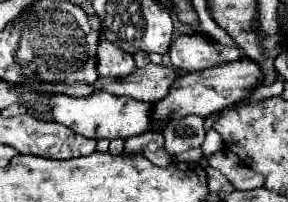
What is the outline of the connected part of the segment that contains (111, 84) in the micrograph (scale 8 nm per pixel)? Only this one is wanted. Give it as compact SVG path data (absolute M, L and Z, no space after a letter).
M148 64L146 68L136 68L134 74L122 80L98 78L94 84L38 84L36 88L44 92L66 92L70 96L88 96L92 90L106 90L110 94L120 94L142 102L158 102L168 96L168 90L178 76L180 72L174 68Z

